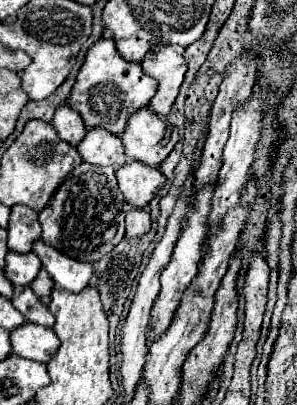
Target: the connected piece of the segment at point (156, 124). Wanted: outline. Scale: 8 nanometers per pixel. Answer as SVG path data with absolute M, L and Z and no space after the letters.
M149 108L135 112L129 118L125 132L121 134L127 158L149 164L153 168L159 168L179 140L177 128L173 128L171 142L167 146L161 146L161 140L165 136L167 128L173 128L173 126L167 120L159 118L155 112L151 112Z

